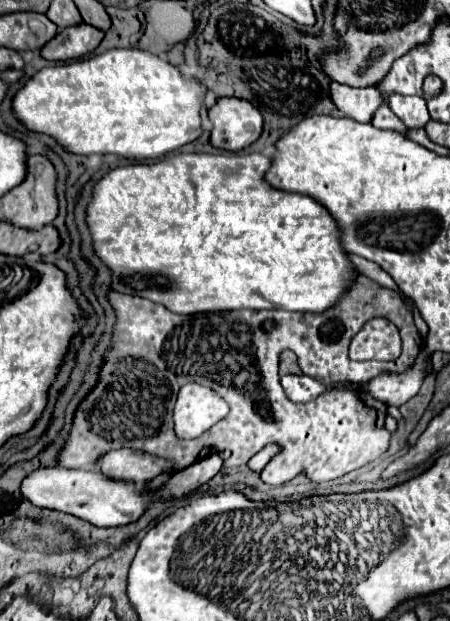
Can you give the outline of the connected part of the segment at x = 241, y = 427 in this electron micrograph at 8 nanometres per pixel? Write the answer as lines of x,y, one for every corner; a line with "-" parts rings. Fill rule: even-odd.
361,272
353,282
335,306
319,314
233,310
181,316
139,296
109,292
109,304
117,316
111,348
99,368
97,386
75,410
69,436
55,458
57,466
91,468
91,460
99,452
121,446
167,458
175,464
175,470
223,450
231,450
229,466
243,466
251,454
267,444
277,444
281,450
260,473
264,482
275,486
291,480
299,470
305,470
315,482
327,482
377,460
387,450
391,436
383,426
385,404
345,388
345,382
331,384
339,388
321,394
313,402
295,404
281,392
277,376
279,354
285,348
297,354
305,376
323,384
335,380
367,382
381,370
401,372
415,362
423,340
413,322
413,306
399,292
377,284
-
265,320
273,322
269,332
263,328
-
348,349
353,360
367,362
351,362
-
187,382
213,388
229,404
229,414
195,440
179,440
171,420
175,396
-
271,400
275,400
275,408
271,408

